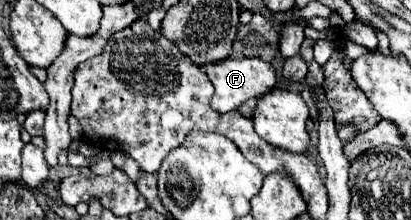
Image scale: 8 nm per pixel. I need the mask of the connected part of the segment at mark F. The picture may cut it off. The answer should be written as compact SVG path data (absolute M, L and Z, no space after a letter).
M229 56L221 62L211 62L203 66L205 74L209 76L209 80L215 86L215 94L211 100L211 106L217 112L231 112L237 110L243 102L247 102L249 98L257 98L261 94L265 94L267 90L271 90L277 82L275 78L275 70L271 64L263 62L261 58L247 58L247 56Z

